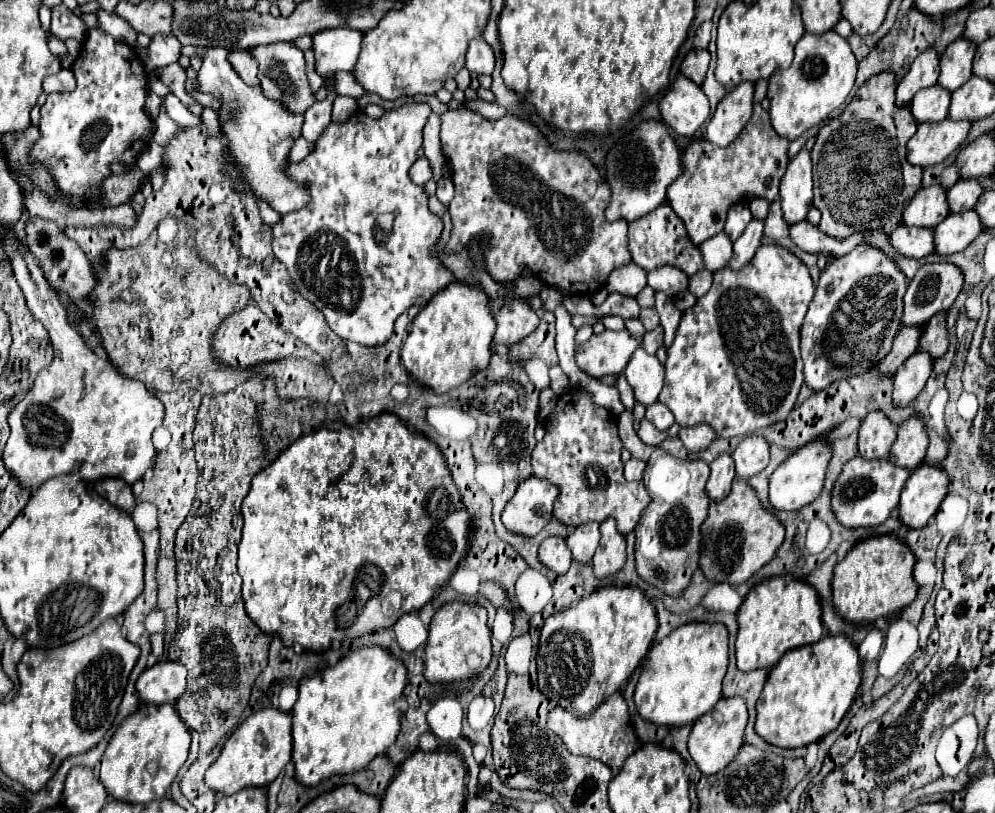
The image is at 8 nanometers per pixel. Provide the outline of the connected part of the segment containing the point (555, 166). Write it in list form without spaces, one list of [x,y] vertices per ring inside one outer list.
[[[463,106],[441,114],[441,148],[451,166],[455,184],[455,198],[449,204],[453,220],[453,232],[447,244],[449,254],[461,252],[471,238],[479,238],[487,232],[493,248],[487,252],[485,264],[495,280],[513,280],[521,276],[521,266],[527,266],[545,284],[563,288],[569,294],[595,294],[605,286],[611,270],[631,262],[627,250],[627,222],[605,220],[603,210],[611,192],[585,152],[553,148],[537,126],[511,114],[491,122]]]

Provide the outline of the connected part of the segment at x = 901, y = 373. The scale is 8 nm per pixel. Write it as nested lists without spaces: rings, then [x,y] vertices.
[[[915,352],[911,358],[903,362],[903,366],[893,376],[893,404],[895,406],[907,406],[911,404],[917,394],[925,388],[925,382],[929,380],[933,372],[933,360],[927,356],[927,352]]]

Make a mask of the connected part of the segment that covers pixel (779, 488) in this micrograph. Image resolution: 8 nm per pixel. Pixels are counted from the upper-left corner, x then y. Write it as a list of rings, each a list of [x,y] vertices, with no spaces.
[[[827,438],[815,440],[799,448],[773,472],[771,482],[769,482],[769,502],[777,510],[791,510],[791,512],[797,512],[803,506],[815,502],[819,494],[823,492],[829,462],[831,462],[831,442]]]

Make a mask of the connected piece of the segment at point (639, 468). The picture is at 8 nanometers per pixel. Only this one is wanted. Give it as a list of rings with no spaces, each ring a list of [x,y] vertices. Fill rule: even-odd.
[[[631,458],[629,462],[625,462],[625,478],[627,478],[629,482],[641,480],[641,478],[643,478],[643,470],[645,470],[645,462],[641,462],[641,460]]]

